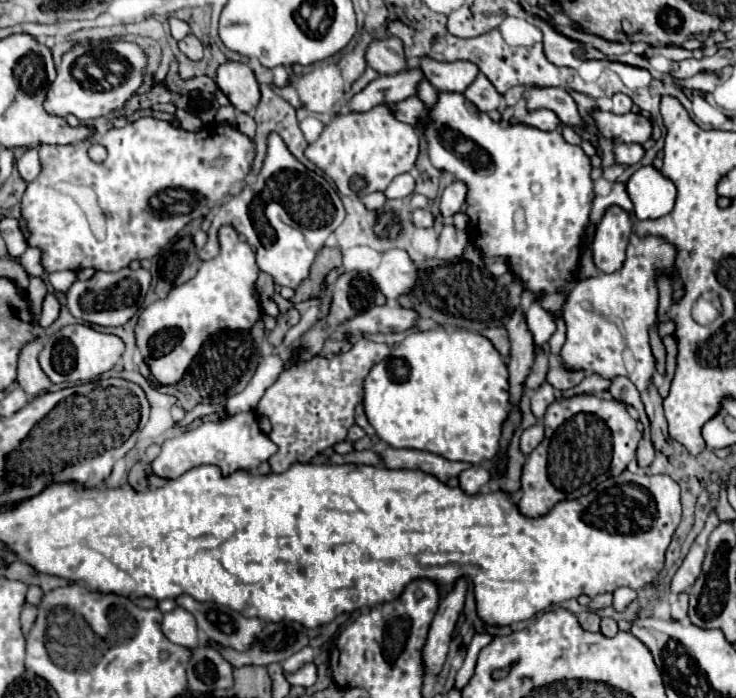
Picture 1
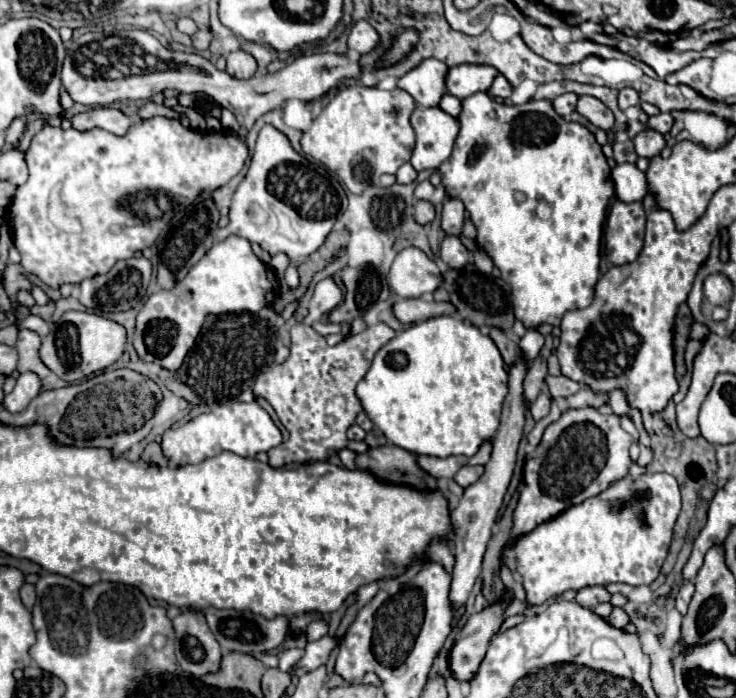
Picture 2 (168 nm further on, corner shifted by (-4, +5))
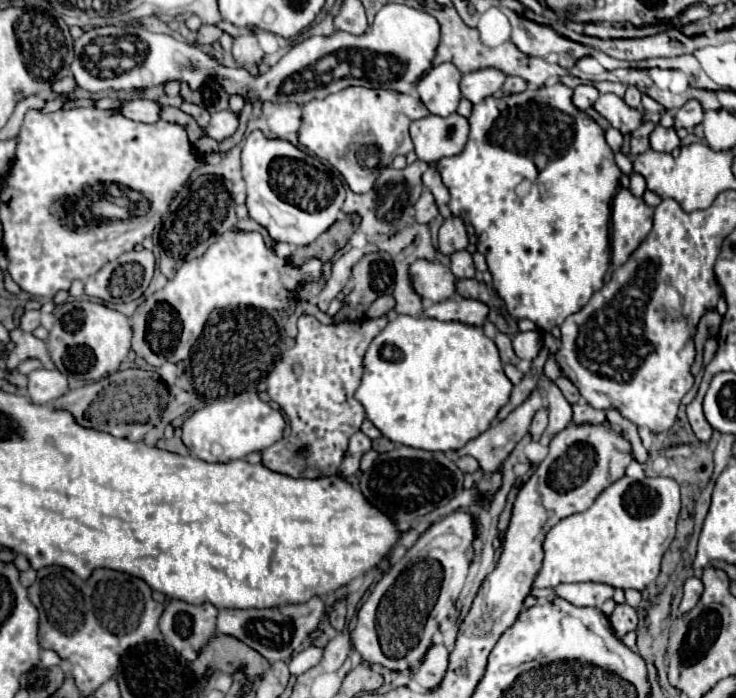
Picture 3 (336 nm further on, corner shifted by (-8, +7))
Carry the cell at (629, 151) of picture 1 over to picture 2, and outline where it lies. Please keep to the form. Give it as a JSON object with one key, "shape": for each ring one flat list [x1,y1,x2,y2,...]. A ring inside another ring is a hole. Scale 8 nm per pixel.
{"shape":[[643,130,635,136,633,144,635,144,637,156,653,158,665,148,665,138,661,138,661,134,655,132,655,130]]}

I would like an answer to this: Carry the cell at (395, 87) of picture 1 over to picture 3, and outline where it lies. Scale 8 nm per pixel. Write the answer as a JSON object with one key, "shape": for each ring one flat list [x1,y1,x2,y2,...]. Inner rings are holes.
{"shape":[[439,64,417,82,417,90,431,114,449,116,457,110,461,100,459,82,461,72,453,64]]}

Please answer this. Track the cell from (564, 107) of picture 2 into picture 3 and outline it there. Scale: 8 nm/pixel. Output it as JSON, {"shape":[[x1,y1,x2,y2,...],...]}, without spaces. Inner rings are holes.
{"shape":[[581,84,575,88,573,92,573,104,579,110,587,110,589,106,593,106,593,102,599,98,599,90,593,84]]}

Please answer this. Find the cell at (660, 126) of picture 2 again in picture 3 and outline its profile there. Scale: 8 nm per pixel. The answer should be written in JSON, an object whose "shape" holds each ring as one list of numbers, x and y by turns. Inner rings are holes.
{"shape":[[689,100,683,108,677,110,675,114,675,128,685,128,685,130,691,130,695,128,697,124,703,122,703,106,699,100]]}

